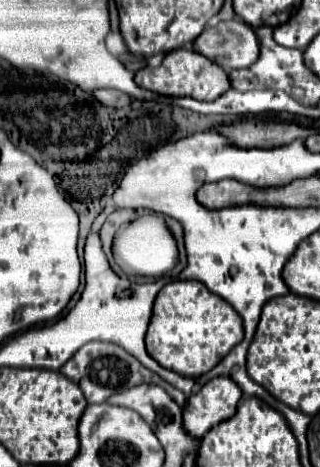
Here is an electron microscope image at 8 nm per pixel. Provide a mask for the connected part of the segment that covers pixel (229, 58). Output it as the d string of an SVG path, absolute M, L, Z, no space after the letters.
M226 20L226 22L218 22L216 26L206 26L204 32L194 40L194 50L204 54L208 60L214 60L224 70L248 68L254 64L254 60L258 60L258 52L260 52L254 30L242 20Z

